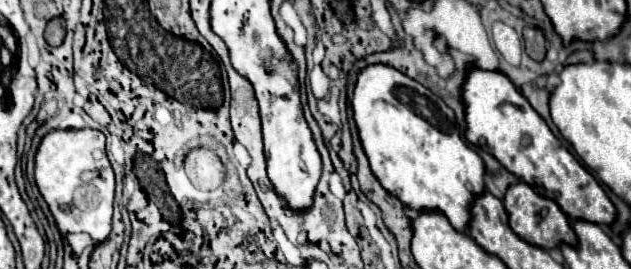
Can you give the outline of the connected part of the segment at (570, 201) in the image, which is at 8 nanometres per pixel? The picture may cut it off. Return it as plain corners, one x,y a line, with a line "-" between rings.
477,66
467,68
461,86
465,108
465,138
497,158
509,172
519,176
539,194
551,198
573,220
589,220
595,224
611,224
615,208
597,184
597,180
563,148
563,144
549,130
545,120
531,108
527,98
501,70
483,70

